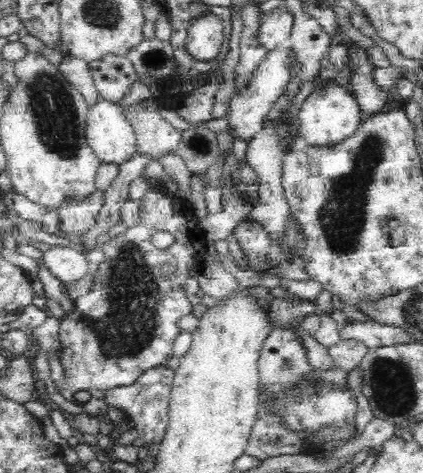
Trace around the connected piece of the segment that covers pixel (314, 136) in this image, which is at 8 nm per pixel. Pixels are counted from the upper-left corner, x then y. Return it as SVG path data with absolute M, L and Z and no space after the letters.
M331 79L321 81L305 99L296 117L295 131L298 140L305 142L307 146L319 148L333 147L336 143L351 137L362 122L354 95L337 86Z

